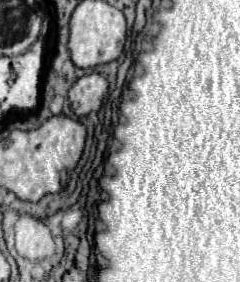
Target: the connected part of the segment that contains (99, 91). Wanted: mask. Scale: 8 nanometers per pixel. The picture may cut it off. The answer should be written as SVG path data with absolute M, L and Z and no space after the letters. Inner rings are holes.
M89 73L83 75L75 81L75 85L69 89L69 101L71 101L71 109L77 117L89 115L89 113L97 113L101 109L103 97L107 95L107 79L101 77L99 73Z

